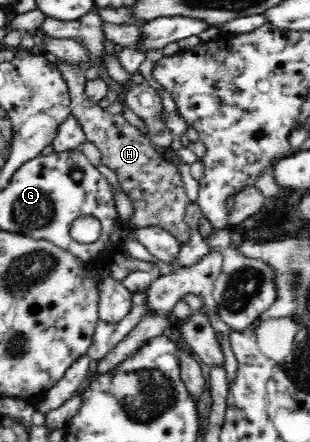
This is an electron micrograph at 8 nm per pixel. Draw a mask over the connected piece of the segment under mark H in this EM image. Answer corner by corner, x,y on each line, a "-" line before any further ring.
55,59
54,62
61,70
69,88
70,115
77,118
87,141
99,149
101,164
116,173
122,191
131,200
133,212
129,215
128,223
134,227
158,225
173,234
179,246
184,246
191,237
191,228
185,222
185,213
190,202
177,167
173,166
170,160
157,154
155,144
141,135
139,129
130,125
123,115
110,114
85,96
83,85
87,77
85,73
79,71
79,64
71,66

